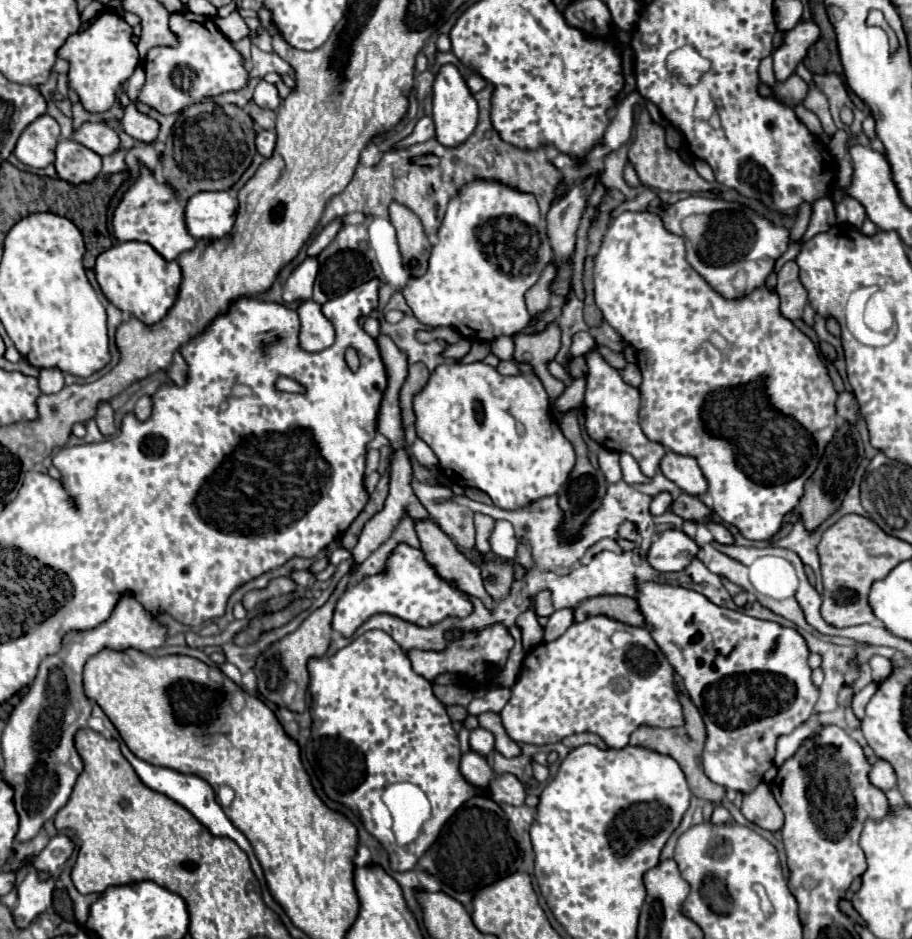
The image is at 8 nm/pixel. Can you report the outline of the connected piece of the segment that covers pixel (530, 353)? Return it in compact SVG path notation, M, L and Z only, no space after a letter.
M550 322L540 332L534 330L534 332L516 334L514 344L516 344L514 358L518 362L528 362L534 366L534 372L542 380L542 384L550 396L550 402L552 402L566 388L566 384L556 380L546 368L546 362L552 360L560 348L560 326L556 322Z

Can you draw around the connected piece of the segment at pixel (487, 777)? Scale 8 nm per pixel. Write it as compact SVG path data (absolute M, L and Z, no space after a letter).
M474 750L462 754L460 760L460 772L464 774L464 778L474 784L474 786L488 786L490 780L494 778L492 768L488 766L486 758Z

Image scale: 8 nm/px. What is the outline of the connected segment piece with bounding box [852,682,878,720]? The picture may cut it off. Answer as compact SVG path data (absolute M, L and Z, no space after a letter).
M872 682L872 684L868 684L866 688L862 688L858 694L854 694L854 698L852 698L852 710L854 710L854 716L856 716L858 720L864 718L864 708L866 708L868 700L872 698L872 694L876 692L876 688L878 688L878 684Z

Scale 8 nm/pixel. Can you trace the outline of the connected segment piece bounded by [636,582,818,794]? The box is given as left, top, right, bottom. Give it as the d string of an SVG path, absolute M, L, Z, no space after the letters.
M638 582L636 602L646 620L654 642L666 654L672 668L682 676L684 688L702 714L706 724L706 744L702 764L706 776L742 794L750 794L760 782L764 770L772 766L776 742L806 722L818 700L818 688L810 680L808 646L794 628L784 628L776 622L758 620L736 610L712 604L708 598L682 586L666 586L658 582Z

